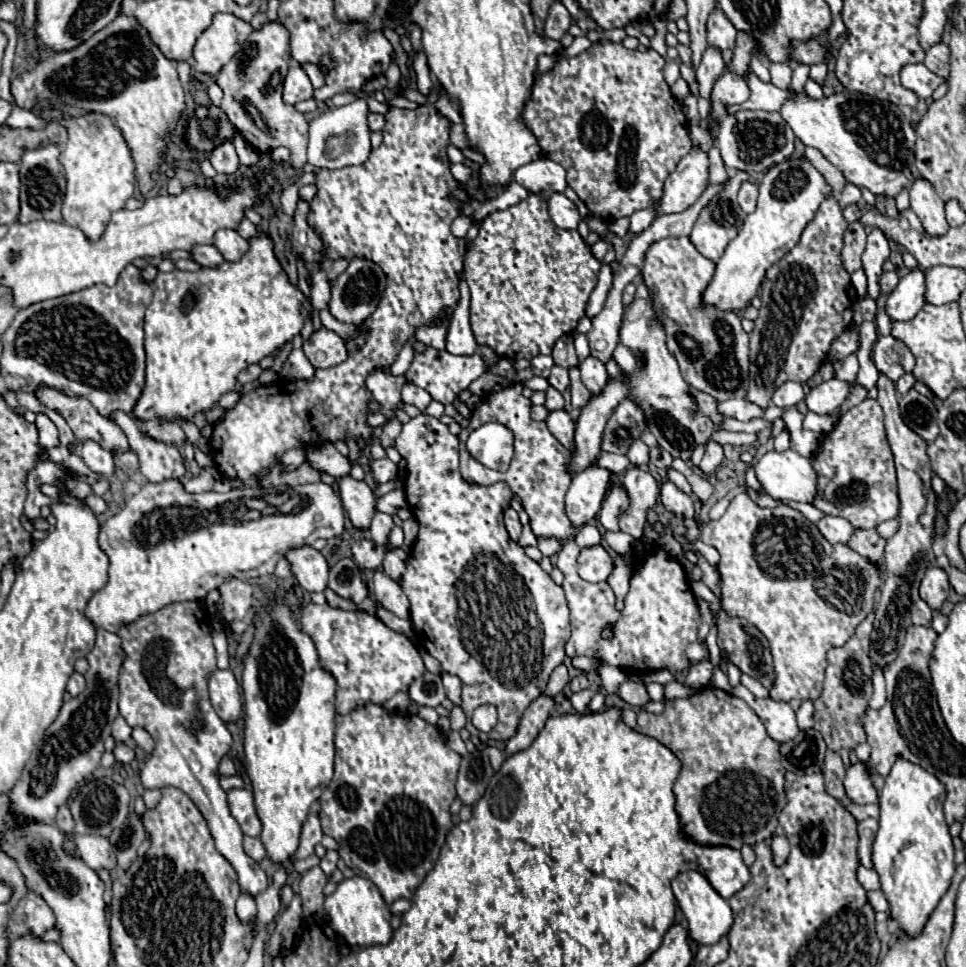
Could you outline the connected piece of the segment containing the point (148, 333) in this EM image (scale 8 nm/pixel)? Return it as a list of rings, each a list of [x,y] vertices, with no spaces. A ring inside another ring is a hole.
[[[269,236],[249,240],[251,248],[239,262],[225,262],[219,268],[201,268],[199,272],[157,272],[153,280],[153,302],[144,315],[144,349],[147,354],[145,386],[135,402],[131,416],[135,420],[189,420],[197,412],[207,412],[223,394],[237,384],[237,374],[249,364],[275,354],[285,342],[293,340],[311,316],[311,304],[295,288],[273,254]]]

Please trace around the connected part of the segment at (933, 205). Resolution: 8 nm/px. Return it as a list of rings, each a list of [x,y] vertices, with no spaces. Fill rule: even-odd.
[[[917,178],[909,188],[909,200],[911,200],[911,210],[919,216],[923,228],[931,236],[941,236],[949,230],[949,224],[945,220],[943,200],[939,198],[929,180]]]

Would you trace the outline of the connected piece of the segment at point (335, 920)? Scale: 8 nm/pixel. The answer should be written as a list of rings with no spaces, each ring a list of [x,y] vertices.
[[[353,876],[343,880],[337,890],[325,898],[325,912],[331,920],[333,930],[347,940],[349,946],[373,946],[373,944],[387,944],[393,936],[389,926],[391,912],[385,900],[379,894],[379,888],[361,876]]]

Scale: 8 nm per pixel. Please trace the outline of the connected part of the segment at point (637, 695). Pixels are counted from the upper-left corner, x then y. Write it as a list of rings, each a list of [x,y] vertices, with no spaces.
[[[627,680],[625,684],[619,686],[617,694],[631,706],[645,706],[649,702],[649,694],[647,694],[647,688],[643,682]]]

